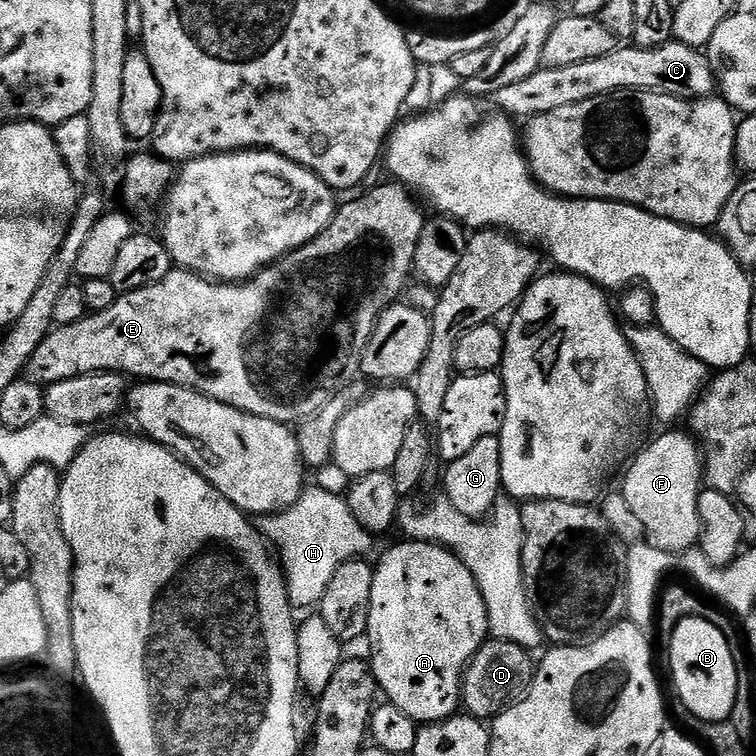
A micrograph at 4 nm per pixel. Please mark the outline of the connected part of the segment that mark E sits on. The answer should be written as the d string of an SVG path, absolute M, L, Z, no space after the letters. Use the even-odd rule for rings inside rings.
M387 183L370 189L365 196L360 196L357 200L350 201L349 204L341 203L337 207L336 216L330 222L330 226L326 226L326 230L322 230L318 238L314 238L298 250L289 252L281 260L275 260L270 267L262 269L251 280L217 282L209 280L206 276L200 276L196 272L189 272L186 268L173 267L172 272L166 274L166 278L162 278L162 282L154 282L150 286L142 286L133 292L117 295L114 306L110 306L110 310L84 316L73 324L53 327L42 342L42 346L38 346L34 354L30 354L30 362L26 369L27 380L47 386L66 382L66 378L85 376L91 372L118 372L125 377L139 378L144 382L192 388L196 392L201 392L203 396L209 396L218 402L234 406L238 410L250 413L251 416L270 418L278 421L279 424L292 426L297 422L307 420L310 416L315 416L321 408L326 407L332 401L335 393L345 391L349 387L348 383L360 376L360 359L366 350L366 342L370 342L370 334L374 334L374 326L378 318L390 305L401 299L400 291L403 290L408 275L411 277L414 272L412 267L414 250L418 246L418 238L424 229L426 212L423 207L416 208L417 201L399 183Z

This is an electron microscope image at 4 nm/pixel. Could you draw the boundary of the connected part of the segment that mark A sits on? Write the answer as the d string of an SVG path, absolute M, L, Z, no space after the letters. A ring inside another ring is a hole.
M408 540L404 544L396 544L389 552L384 552L380 556L380 561L375 561L372 570L372 585L370 586L370 614L368 615L368 630L366 641L372 647L370 663L372 673L376 679L379 691L386 695L387 703L398 706L410 718L417 722L431 722L434 720L447 720L448 717L457 715L460 703L460 682L462 673L468 667L469 660L484 645L485 640L489 639L488 615L486 614L486 604L482 594L478 590L478 584L474 582L474 576L470 570L447 548L440 547L439 544L424 544L420 540Z

